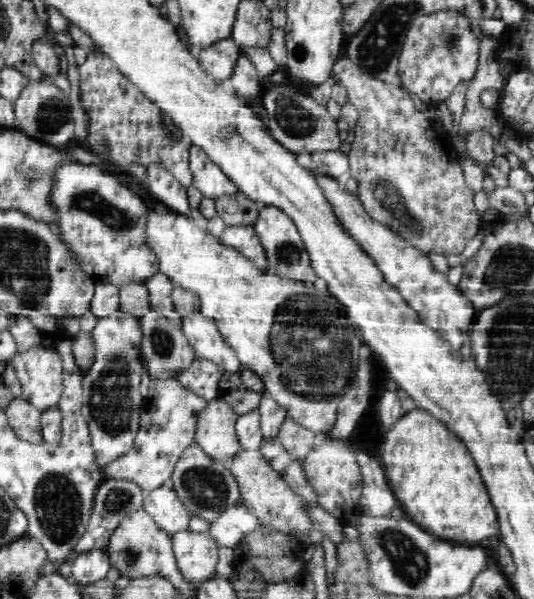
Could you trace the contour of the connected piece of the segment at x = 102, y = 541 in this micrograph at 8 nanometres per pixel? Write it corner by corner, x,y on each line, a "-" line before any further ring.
110,478
108,481
100,483
94,498
93,508
86,526
86,531
84,531
84,535
80,537
78,544
74,545
71,551
68,552
66,556
63,556
62,560
50,560
50,557
48,557
47,561
40,567
36,577
34,577
30,583
34,583
34,580
40,579
41,577
66,574
68,566
80,559
82,554
93,550
106,551
110,536
118,527
122,517
126,517
130,511
134,511
134,509
138,509
140,505
143,505
144,496
144,493
138,489
136,484
126,480

